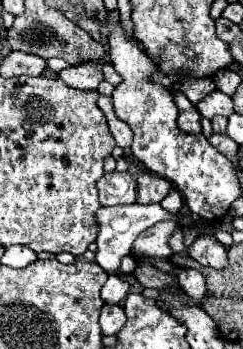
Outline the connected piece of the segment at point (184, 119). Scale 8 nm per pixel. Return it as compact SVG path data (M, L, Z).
M173 92L173 102L179 108L179 116L177 116L177 126L183 132L189 134L201 134L201 114L197 114L197 108L187 100L187 96L183 92Z

